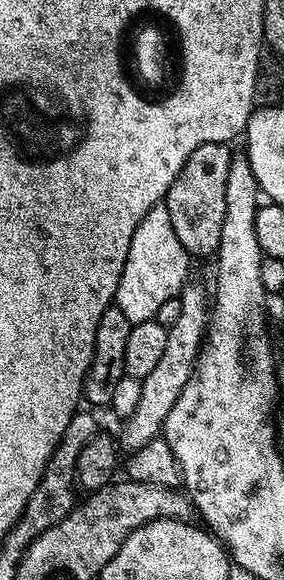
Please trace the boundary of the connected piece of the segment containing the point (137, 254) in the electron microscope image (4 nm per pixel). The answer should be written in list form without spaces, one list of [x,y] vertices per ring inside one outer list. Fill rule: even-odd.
[[[166,204],[154,205],[145,219],[137,223],[137,231],[133,231],[133,243],[129,243],[129,255],[115,292],[114,304],[123,312],[125,319],[129,319],[132,325],[154,321],[157,311],[161,311],[169,299],[182,294],[183,286],[189,280],[187,261],[189,254],[185,247],[181,247],[177,231],[173,231]]]

